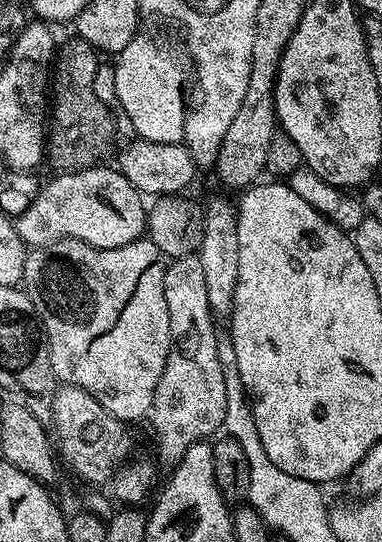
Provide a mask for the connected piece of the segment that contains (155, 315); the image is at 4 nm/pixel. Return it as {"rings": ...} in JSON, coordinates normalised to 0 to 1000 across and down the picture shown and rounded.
{"rings":[[[387,439],[312,458],[243,458],[207,443],[141,443],[68,467],[55,530],[68,530],[76,566],[107,598],[144,703],[220,720],[285,768],[322,779],[385,766],[403,716],[450,642],[440,565],[429,557],[429,474]]]}

